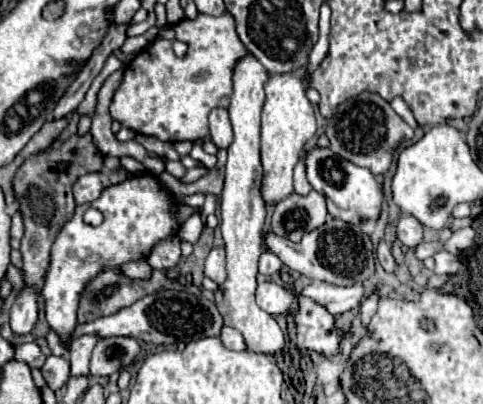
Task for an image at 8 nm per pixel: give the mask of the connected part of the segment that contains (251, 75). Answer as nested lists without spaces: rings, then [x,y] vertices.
[[[250,54],[242,58],[234,70],[234,94],[228,106],[230,122],[234,126],[234,142],[228,148],[226,182],[220,194],[220,228],[226,242],[228,278],[216,290],[216,306],[224,318],[224,324],[236,328],[244,336],[250,352],[268,354],[280,362],[284,350],[284,334],[276,320],[270,314],[262,312],[254,300],[258,258],[262,254],[262,230],[266,220],[266,202],[262,200],[264,174],[260,164],[260,112],[264,106],[266,80],[266,68]]]

